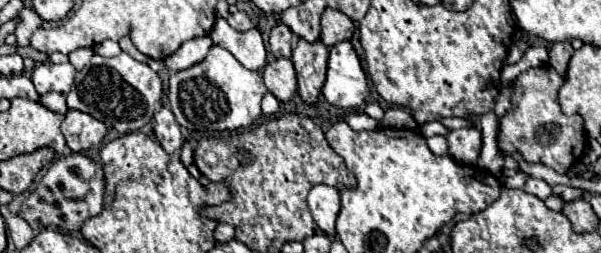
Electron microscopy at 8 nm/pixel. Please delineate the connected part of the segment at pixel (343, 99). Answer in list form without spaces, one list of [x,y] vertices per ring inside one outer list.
[[[349,41],[337,43],[329,49],[327,81],[323,85],[323,97],[343,109],[357,109],[369,95],[367,75],[361,61]]]

